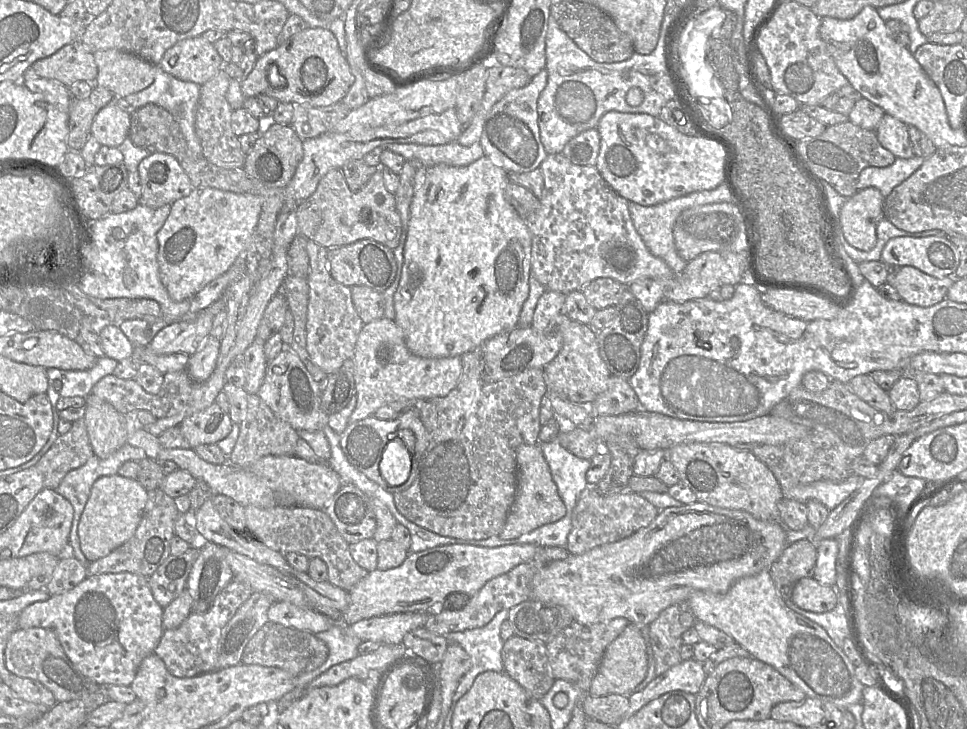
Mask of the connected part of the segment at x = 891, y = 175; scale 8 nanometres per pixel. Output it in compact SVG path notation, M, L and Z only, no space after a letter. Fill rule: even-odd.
M896 158L888 167L864 168L858 177L856 189L862 190L868 187L877 188L886 198L892 190L910 177L924 162L924 158Z

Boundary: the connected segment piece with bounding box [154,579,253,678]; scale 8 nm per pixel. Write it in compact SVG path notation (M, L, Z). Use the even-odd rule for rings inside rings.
M233 579L215 597L211 607L205 613L191 612L178 628L164 630L154 653L163 660L167 670L179 678L195 677L214 671L219 655L222 630L252 593L249 586Z

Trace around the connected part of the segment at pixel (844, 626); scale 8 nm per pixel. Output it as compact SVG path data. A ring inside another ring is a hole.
M786 602L786 605L794 612L820 625L841 649L845 638L851 635L849 619L839 602L831 611L824 613L810 612L799 608L795 604L790 604L790 602Z

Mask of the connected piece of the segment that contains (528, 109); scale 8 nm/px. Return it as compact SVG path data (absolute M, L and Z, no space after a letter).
M543 69L526 86L509 91L493 106L486 118L479 141L483 153L494 165L507 173L535 170L548 155L540 139L537 110L538 98L547 80L548 72Z

